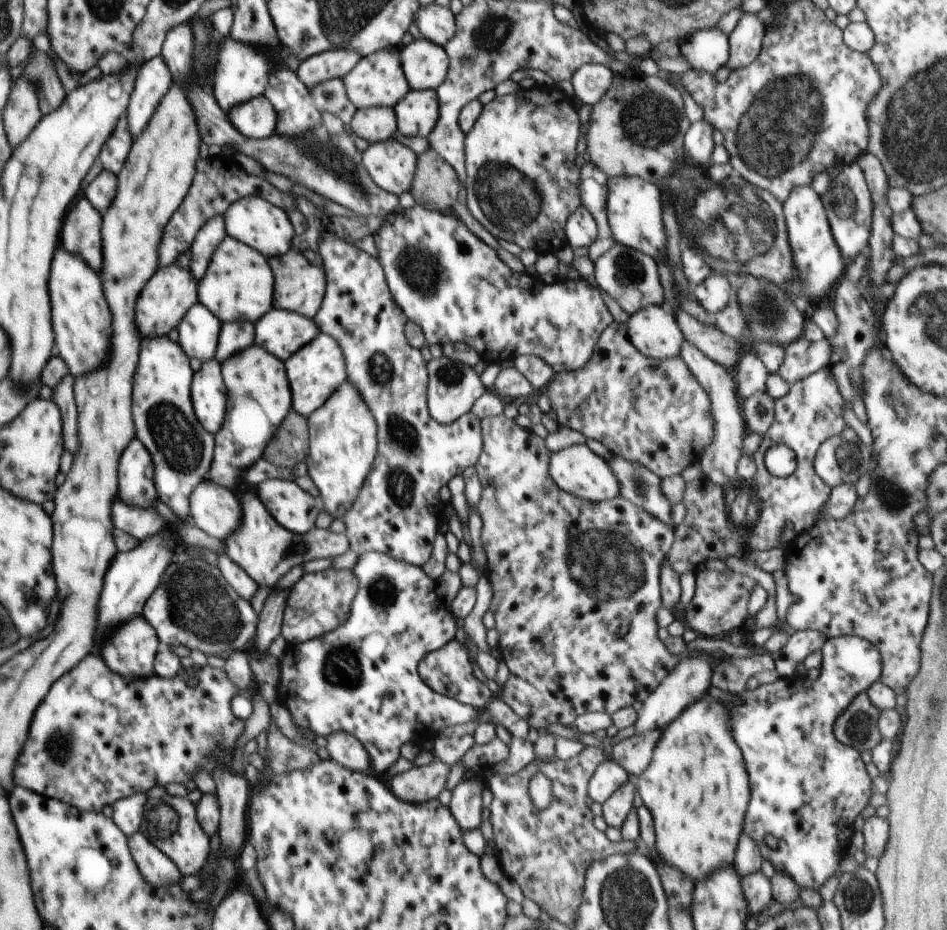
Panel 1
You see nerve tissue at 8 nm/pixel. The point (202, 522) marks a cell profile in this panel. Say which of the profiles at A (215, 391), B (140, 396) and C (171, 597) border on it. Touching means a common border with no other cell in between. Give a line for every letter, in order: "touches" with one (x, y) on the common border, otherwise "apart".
A: apart
B: touches (191, 493)
C: apart

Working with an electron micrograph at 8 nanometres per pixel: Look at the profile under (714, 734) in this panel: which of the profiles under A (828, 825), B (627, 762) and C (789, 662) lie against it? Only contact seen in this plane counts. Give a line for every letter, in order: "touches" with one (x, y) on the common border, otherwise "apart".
A: touches (744, 766)
B: touches (652, 754)
C: apart

